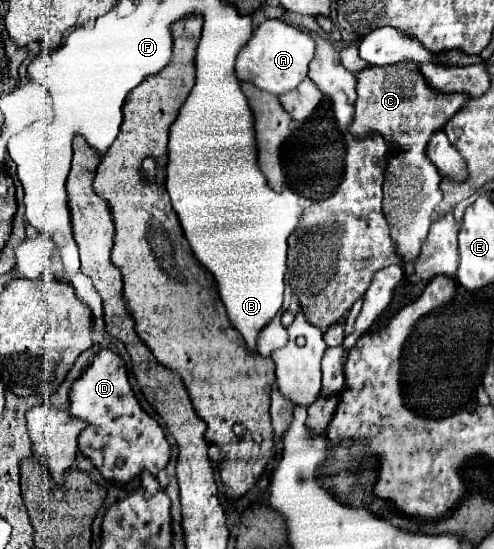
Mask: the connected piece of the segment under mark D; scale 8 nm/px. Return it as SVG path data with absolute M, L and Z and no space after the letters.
M100 350L86 372L72 384L70 414L88 422L88 428L78 436L78 446L106 480L128 482L142 470L158 476L170 460L170 446L160 424L140 408L128 382L126 364L112 350Z

